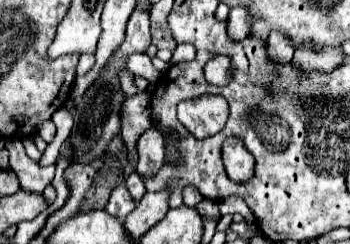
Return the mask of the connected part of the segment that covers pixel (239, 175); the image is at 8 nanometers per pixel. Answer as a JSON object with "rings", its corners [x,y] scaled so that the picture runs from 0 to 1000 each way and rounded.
{"rings":[[[649,561],[634,594],[634,652],[651,725],[674,750],[714,742],[726,709],[726,643],[697,611],[680,561]]]}

